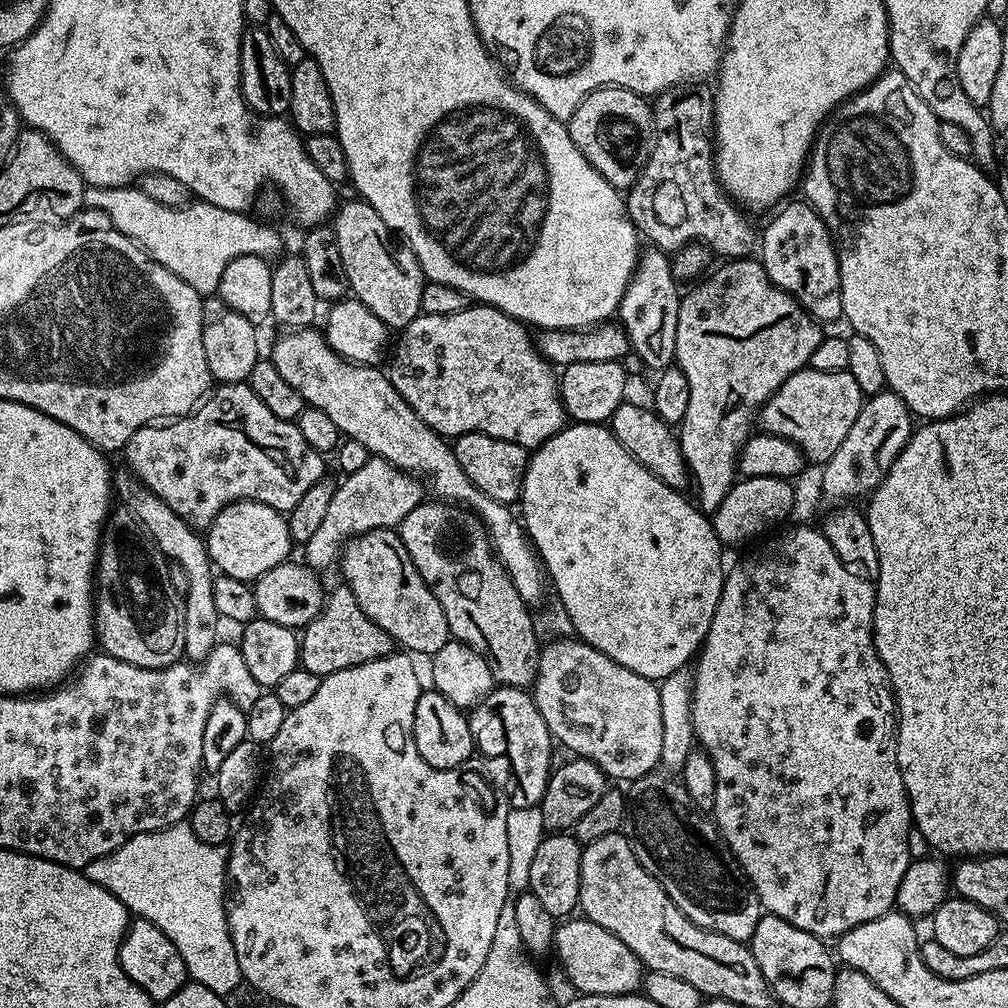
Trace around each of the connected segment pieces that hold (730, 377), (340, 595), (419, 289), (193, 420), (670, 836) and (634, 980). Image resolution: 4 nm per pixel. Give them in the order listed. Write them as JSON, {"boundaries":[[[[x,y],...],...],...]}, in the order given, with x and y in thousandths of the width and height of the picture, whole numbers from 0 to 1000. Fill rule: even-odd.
{"boundaries":[[[[726,256],[707,274],[697,277],[675,295],[673,308],[670,364],[681,371],[685,379],[685,399],[681,415],[673,422],[673,436],[686,475],[690,480],[689,499],[695,508],[705,510],[720,494],[732,475],[734,444],[742,438],[754,407],[774,386],[776,379],[802,361],[804,351],[818,335],[818,326],[806,316],[802,309],[784,292],[777,290],[760,272],[750,256]]],[[[344,581],[336,582],[324,588],[318,607],[300,624],[298,631],[297,662],[319,673],[347,661],[359,661],[359,657],[387,651],[391,646],[389,631],[361,608]]],[[[350,196],[340,202],[341,199],[332,207],[331,229],[335,252],[339,256],[339,268],[345,277],[348,293],[370,309],[386,327],[399,327],[407,319],[411,319],[413,313],[418,313],[419,292],[423,281],[421,270],[417,267],[413,253],[404,244],[398,245],[396,241],[393,243],[389,239],[390,231],[367,203],[356,196]]],[[[244,379],[240,381],[218,381],[189,411],[172,416],[170,419],[160,420],[158,423],[138,425],[123,441],[121,452],[127,455],[126,463],[142,480],[147,482],[149,486],[153,486],[153,490],[157,490],[157,494],[161,494],[161,498],[165,498],[165,502],[169,502],[169,506],[173,506],[173,510],[177,510],[177,514],[181,514],[189,524],[195,526],[205,526],[214,511],[224,501],[230,500],[234,496],[261,496],[264,502],[285,510],[290,504],[296,502],[297,495],[313,479],[322,475],[323,472],[323,468],[321,468],[322,453],[318,449],[313,448],[308,442],[304,442],[304,435],[300,435],[300,431],[296,431],[296,423],[293,419],[281,417],[272,411],[268,411],[268,407],[264,407],[264,403],[260,403],[260,399],[256,399],[256,391],[252,391],[252,387],[248,387],[248,383]]],[[[648,764],[622,779],[617,827],[625,835],[635,858],[655,876],[669,899],[673,899],[673,903],[677,903],[685,915],[720,931],[745,934],[756,908],[752,887],[742,876],[734,856],[726,850],[726,844],[719,837],[713,821],[687,799],[685,788],[681,788],[679,779],[670,769]]],[[[563,911],[552,922],[550,945],[560,968],[571,979],[572,985],[581,988],[622,988],[636,979],[640,959],[635,951],[605,923],[593,919],[582,911]]]]}

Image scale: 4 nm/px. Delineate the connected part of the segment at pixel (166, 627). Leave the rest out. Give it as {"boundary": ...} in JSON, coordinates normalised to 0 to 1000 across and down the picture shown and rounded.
{"boundary":[[[119,502],[108,511],[103,527],[99,534],[99,550],[95,554],[95,569],[93,572],[93,610],[95,612],[95,634],[98,642],[106,650],[117,653],[121,657],[129,657],[138,663],[171,663],[174,655],[177,656],[183,650],[183,630],[181,629],[181,621],[183,620],[183,597],[177,583],[171,580],[171,571],[167,568],[168,561],[165,559],[162,550],[156,546],[154,540],[151,539],[147,529],[139,523],[139,519],[127,508],[127,505]]]}

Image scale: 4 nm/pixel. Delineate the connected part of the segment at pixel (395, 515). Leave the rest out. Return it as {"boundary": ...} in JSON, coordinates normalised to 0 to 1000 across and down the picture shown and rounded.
{"boundary":[[[366,454],[363,462],[344,469],[340,475],[333,480],[315,526],[300,541],[301,559],[311,565],[325,563],[328,560],[330,563],[350,532],[376,524],[392,525],[401,517],[403,510],[407,510],[407,506],[414,504],[422,495],[422,481],[414,473],[376,454]]]}

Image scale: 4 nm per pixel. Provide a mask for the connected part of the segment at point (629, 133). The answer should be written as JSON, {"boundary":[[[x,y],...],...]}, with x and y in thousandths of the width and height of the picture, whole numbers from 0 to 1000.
{"boundary":[[[595,87],[585,92],[563,120],[563,138],[577,149],[580,160],[595,172],[595,178],[612,188],[627,186],[647,156],[647,108],[644,100],[620,87]]]}

